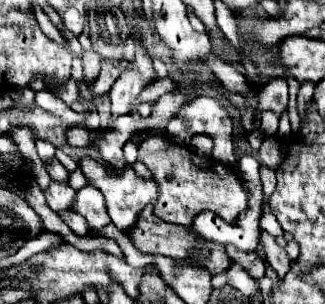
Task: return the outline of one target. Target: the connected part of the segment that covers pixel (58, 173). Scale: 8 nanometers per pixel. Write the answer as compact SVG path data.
M57 158L47 160L45 168L47 168L47 172L49 172L49 176L51 176L53 180L67 180L67 168L65 168Z

